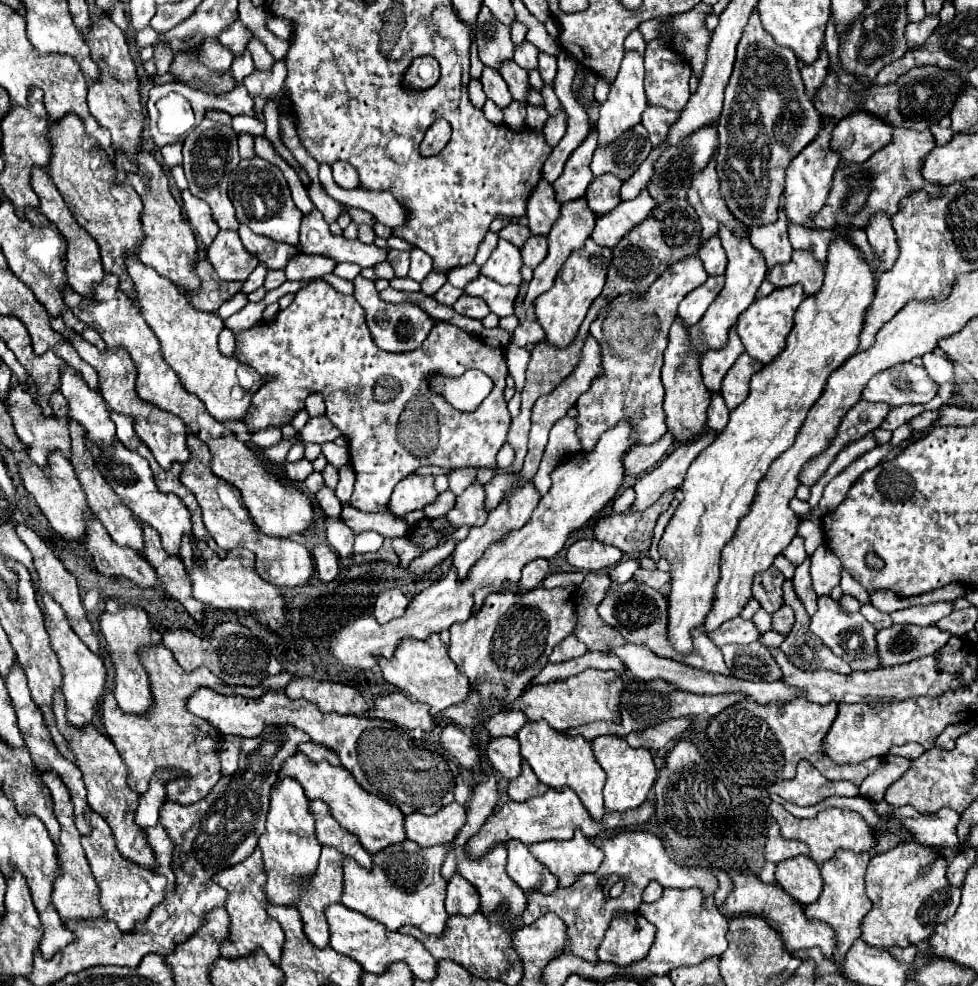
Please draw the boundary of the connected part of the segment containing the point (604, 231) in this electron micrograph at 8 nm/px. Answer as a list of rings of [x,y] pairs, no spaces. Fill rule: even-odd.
[[[644,189],[636,199],[620,203],[616,211],[596,219],[592,239],[604,247],[616,247],[616,243],[638,223],[642,223],[648,213],[656,207],[656,199]]]

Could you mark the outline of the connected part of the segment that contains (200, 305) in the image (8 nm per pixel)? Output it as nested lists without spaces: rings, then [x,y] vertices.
[[[204,259],[196,263],[196,273],[202,279],[202,287],[196,293],[190,295],[190,303],[200,311],[218,311],[224,301],[228,301],[232,295],[236,295],[242,289],[242,281],[224,281],[216,275],[214,267]]]

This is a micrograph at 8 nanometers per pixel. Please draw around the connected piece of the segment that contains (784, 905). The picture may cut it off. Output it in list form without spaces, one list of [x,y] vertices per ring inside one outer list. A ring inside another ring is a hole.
[[[730,871],[728,875],[730,875],[732,883],[734,883],[734,891],[728,895],[724,907],[720,907],[720,911],[722,911],[724,915],[728,915],[728,913],[744,913],[744,911],[762,915],[762,917],[780,933],[780,937],[782,937],[782,941],[784,941],[784,947],[786,947],[788,951],[820,947],[822,953],[824,953],[828,959],[832,959],[836,941],[834,941],[832,929],[830,929],[826,923],[808,921],[808,919],[804,917],[802,905],[796,903],[796,901],[794,901],[786,891],[782,891],[778,885],[766,885],[766,883],[762,883],[758,877],[752,877],[752,875],[746,875],[746,873],[734,873],[734,871]]]

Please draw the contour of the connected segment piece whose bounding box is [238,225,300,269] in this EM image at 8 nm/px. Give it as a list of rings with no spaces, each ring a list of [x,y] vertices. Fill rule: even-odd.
[[[240,225],[238,233],[240,233],[244,247],[250,253],[254,253],[262,263],[266,263],[268,269],[284,269],[288,265],[286,261],[292,255],[300,253],[300,247],[292,247],[288,243],[276,243],[274,239],[268,239],[268,237],[248,231],[248,227],[244,227],[244,225]]]

